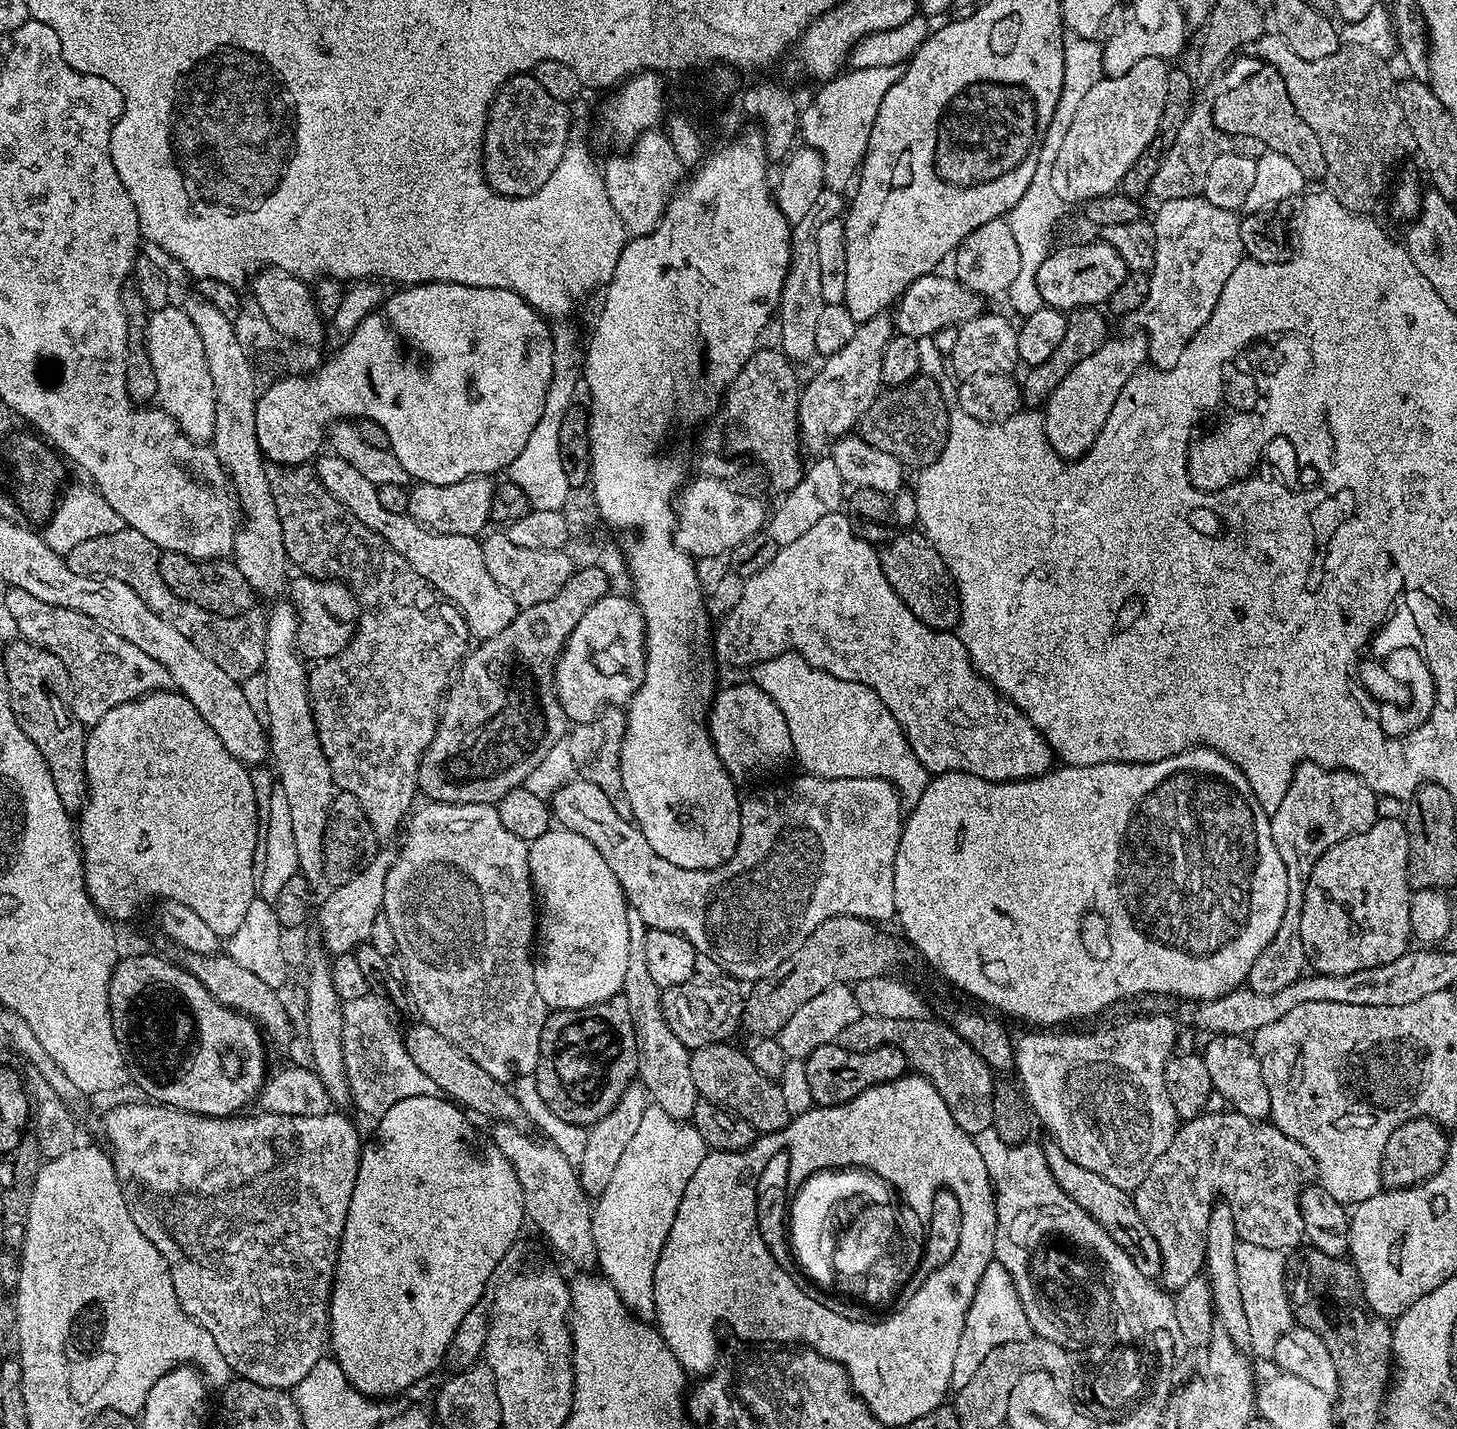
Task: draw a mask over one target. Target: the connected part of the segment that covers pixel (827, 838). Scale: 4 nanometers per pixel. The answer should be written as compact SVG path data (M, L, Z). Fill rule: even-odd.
M811 774L799 775L793 780L786 781L785 784L772 784L769 788L760 788L757 792L750 793L748 797L745 795L740 801L740 837L734 854L725 864L703 870L690 870L682 866L674 866L674 862L666 862L666 858L654 854L650 842L646 842L646 838L635 823L622 818L622 814L618 814L618 810L614 810L614 804L610 802L610 798L606 798L606 794L602 794L602 790L598 790L598 786L594 786L594 782L583 778L573 778L567 784L561 784L550 797L550 807L555 823L559 827L574 834L582 834L582 838L586 838L586 842L590 842L590 846L594 846L594 850L598 850L598 854L602 854L602 858L606 858L606 866L610 866L610 870L614 870L614 878L618 878L618 882L622 886L628 907L638 910L642 922L648 928L670 930L674 934L682 934L682 938L686 938L686 942L690 942L690 946L694 946L696 953L703 959L705 956L706 959L713 960L721 968L721 973L727 974L739 982L745 982L745 980L755 982L764 976L769 976L774 970L778 970L778 966L782 966L782 962L786 962L786 958L790 958L790 954L794 954L794 950L798 950L798 946L802 946L802 942L806 942L806 938L810 934L814 934L814 930L818 930L818 926L822 926L822 922L826 922L830 918L857 916L863 920L881 922L880 920L888 919L891 921L896 915L894 858L898 854L898 842L902 827L902 812L900 816L902 797L896 787L890 782L878 778L834 778L831 780Z

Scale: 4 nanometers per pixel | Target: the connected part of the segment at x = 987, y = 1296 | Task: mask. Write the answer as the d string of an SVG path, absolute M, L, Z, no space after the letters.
M997 1262L988 1264L982 1278L976 1281L974 1302L970 1302L970 1310L962 1326L962 1342L958 1342L958 1350L954 1357L951 1387L959 1390L966 1386L966 1382L974 1378L978 1366L982 1366L982 1361L986 1354L990 1354L990 1350L1006 1342L1024 1340L1033 1335L1033 1332L1010 1274Z

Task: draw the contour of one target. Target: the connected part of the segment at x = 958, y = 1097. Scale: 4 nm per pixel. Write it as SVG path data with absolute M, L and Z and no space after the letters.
M860 1015L835 1040L842 1050L865 1052L878 1046L894 1046L906 1054L909 1065L919 1075L926 1077L942 1094L946 1110L950 1110L954 1122L962 1126L967 1136L974 1137L981 1130L992 1127L994 1118L994 1094L997 1081L988 1063L972 1049L966 1041L953 1030L951 1024L927 1018L920 1021L906 1021L897 1018L882 1018Z

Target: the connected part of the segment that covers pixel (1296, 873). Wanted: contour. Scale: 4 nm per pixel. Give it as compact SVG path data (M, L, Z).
M1305 760L1294 770L1292 781L1282 802L1278 805L1278 810L1270 813L1274 846L1278 846L1282 866L1286 866L1286 886L1288 887L1286 914L1282 914L1282 926L1278 926L1278 934L1274 934L1274 938L1270 938L1270 946L1266 946L1266 950L1262 950L1262 954L1258 954L1254 966L1250 966L1250 974L1246 981L1247 987L1252 988L1258 994L1275 994L1278 990L1290 986L1290 982L1294 982L1299 976L1305 975L1306 957L1302 946L1300 923L1302 922L1302 902L1304 901L1304 891L1308 885L1308 876L1314 870L1318 858L1322 858L1322 854L1326 854L1326 850L1330 850L1346 837L1362 834L1366 830L1370 830L1370 826L1374 826L1374 822L1377 820L1376 799L1374 789L1366 786L1366 782L1362 778L1358 778L1358 774L1347 772L1344 768L1324 768L1321 764Z

